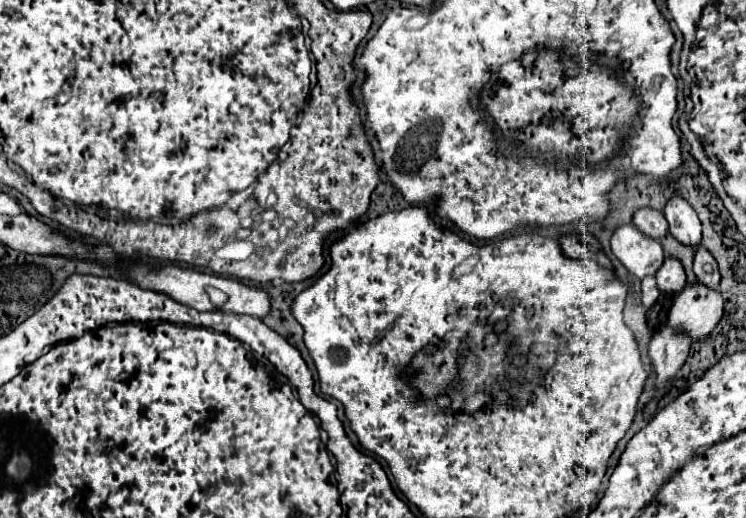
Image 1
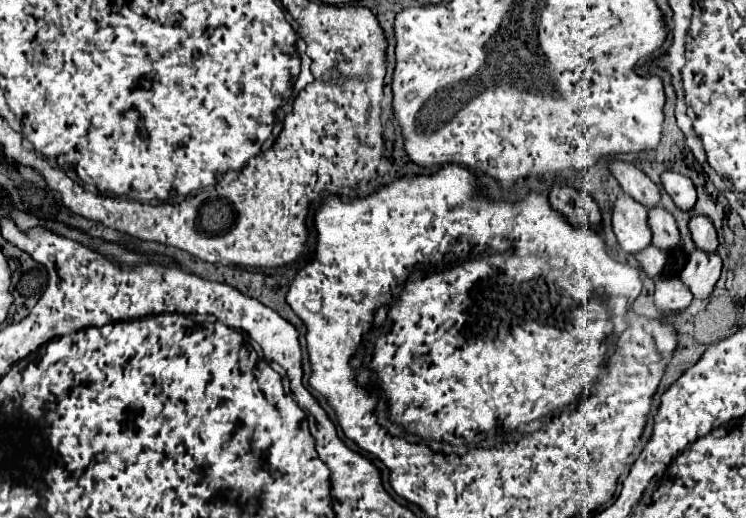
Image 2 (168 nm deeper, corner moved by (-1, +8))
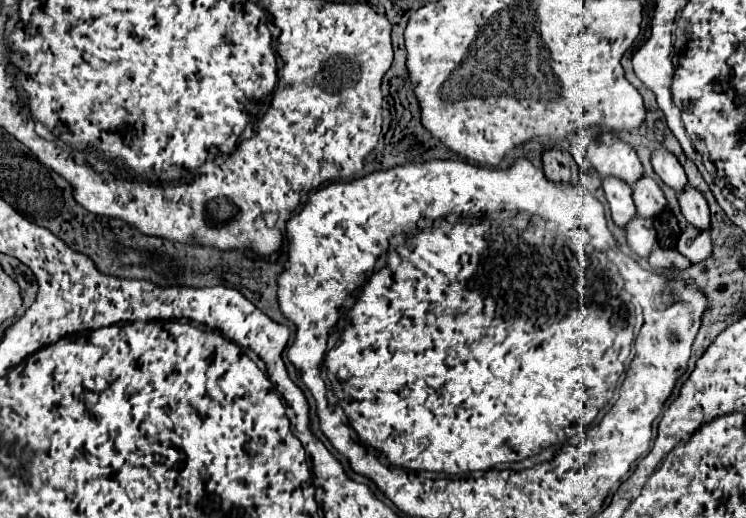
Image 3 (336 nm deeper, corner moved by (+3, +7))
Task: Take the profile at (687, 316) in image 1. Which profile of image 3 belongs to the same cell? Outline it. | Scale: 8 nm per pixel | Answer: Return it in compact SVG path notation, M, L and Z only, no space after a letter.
M687 224L679 236L677 250L681 250L681 254L685 254L691 262L705 260L711 254L709 230L701 230L701 228Z

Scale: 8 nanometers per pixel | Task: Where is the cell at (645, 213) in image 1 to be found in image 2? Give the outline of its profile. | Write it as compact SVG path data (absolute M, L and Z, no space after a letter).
M611 161L609 169L615 175L615 179L619 181L621 189L629 197L633 197L637 203L641 203L643 207L653 209L661 203L661 193L657 189L657 185L635 165L623 163L623 161Z

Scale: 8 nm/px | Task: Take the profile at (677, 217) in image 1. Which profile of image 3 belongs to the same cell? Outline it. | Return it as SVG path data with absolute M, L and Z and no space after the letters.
M659 148L651 154L651 164L653 170L659 174L659 178L671 186L675 192L681 192L687 184L687 176L683 172L683 166L679 164L679 160L665 148Z

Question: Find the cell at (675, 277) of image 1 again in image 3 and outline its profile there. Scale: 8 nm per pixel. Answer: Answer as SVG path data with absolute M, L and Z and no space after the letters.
M643 176L643 178L639 178L635 182L635 186L633 186L633 202L635 202L637 214L641 214L645 218L653 218L667 204L665 196L663 196L663 190L649 176Z

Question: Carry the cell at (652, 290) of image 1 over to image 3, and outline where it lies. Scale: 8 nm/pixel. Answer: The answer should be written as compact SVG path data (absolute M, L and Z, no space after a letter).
M635 214L631 218L631 222L625 226L625 230L627 230L627 242L629 242L631 250L637 256L647 258L649 250L653 248L655 240L657 240L657 234L655 234L655 228L653 228L651 220Z

